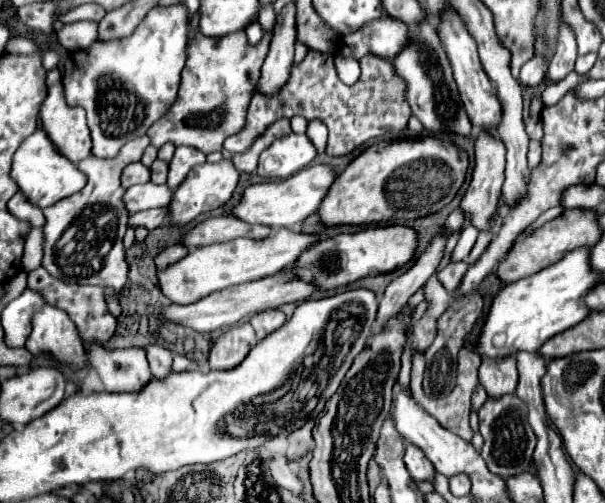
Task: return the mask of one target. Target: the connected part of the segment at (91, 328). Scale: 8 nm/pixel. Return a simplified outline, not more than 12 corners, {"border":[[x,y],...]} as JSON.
{"border":[[43,267],[29,289],[69,313],[85,351],[117,331],[101,287],[65,285]]}

